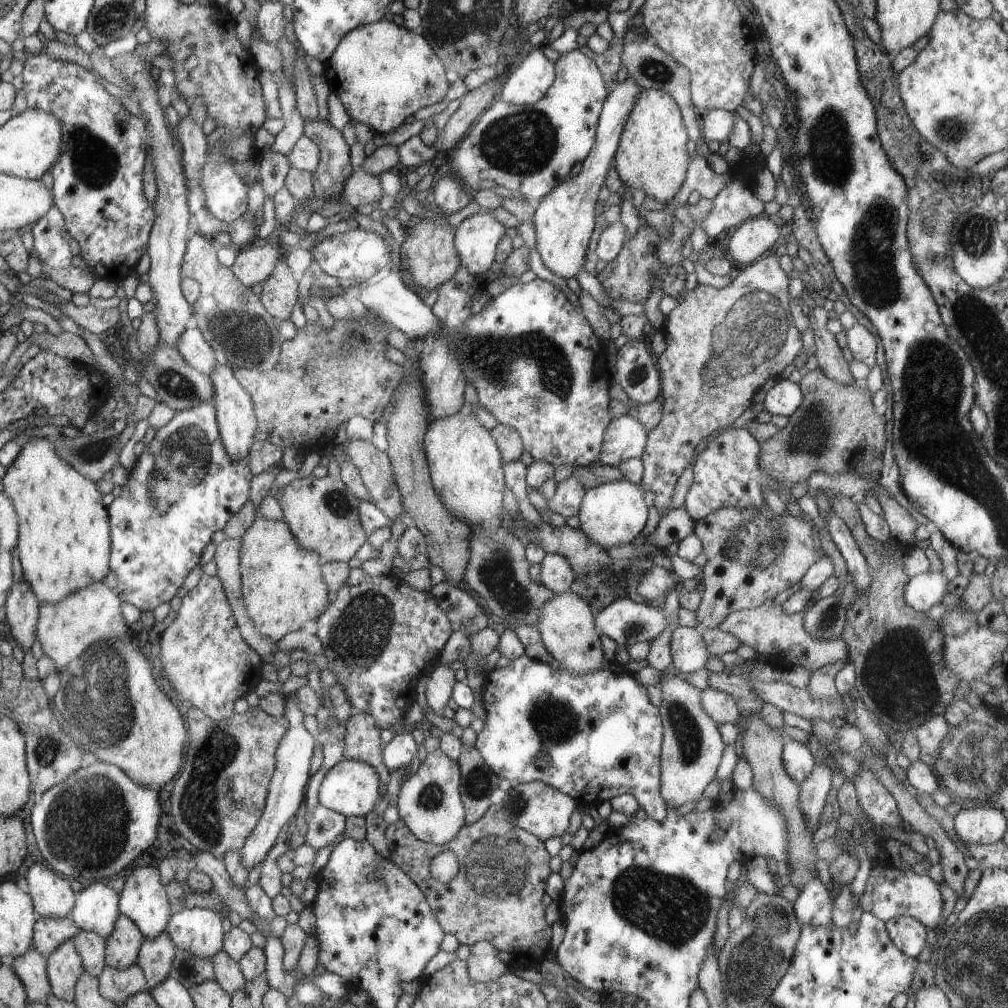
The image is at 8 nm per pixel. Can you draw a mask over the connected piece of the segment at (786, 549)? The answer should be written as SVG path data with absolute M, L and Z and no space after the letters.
M768 506L762 508L720 508L703 519L695 521L694 534L702 543L702 552L707 562L702 568L704 592L696 609L698 630L718 629L723 620L732 612L752 610L772 600L784 590L794 586L803 579L811 567L824 560L826 553L821 547L820 528L812 519L789 514L777 514Z

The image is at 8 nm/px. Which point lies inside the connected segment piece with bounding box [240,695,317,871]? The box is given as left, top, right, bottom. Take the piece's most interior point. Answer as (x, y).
(292, 770)

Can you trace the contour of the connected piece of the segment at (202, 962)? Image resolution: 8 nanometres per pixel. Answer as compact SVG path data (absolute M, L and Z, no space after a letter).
M178 950L170 972L186 989L203 981L214 981L213 963L210 958L198 957L186 950Z

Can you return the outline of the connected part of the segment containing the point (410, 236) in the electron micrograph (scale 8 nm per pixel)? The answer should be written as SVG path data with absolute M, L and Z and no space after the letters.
M416 219L407 226L407 238L402 248L404 262L401 263L410 271L417 287L421 286L427 291L438 290L459 271L461 259L459 252L456 251L455 230L453 226L439 223L434 219Z

